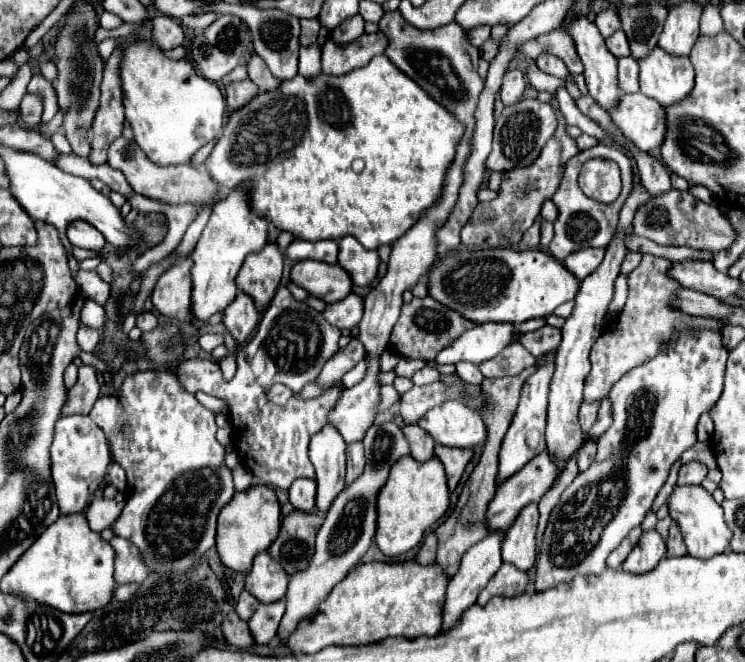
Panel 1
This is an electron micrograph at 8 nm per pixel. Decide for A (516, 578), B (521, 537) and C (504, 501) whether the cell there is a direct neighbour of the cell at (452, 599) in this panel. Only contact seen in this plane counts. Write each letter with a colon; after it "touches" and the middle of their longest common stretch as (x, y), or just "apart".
A: touches (488, 580)
B: touches (501, 546)
C: touches (498, 529)

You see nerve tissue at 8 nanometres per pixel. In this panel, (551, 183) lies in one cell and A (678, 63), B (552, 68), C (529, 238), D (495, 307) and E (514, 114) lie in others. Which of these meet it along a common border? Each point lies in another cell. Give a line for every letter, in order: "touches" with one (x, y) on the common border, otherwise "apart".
A: apart
B: apart
C: touches (527, 229)
D: touches (486, 247)
E: touches (541, 149)

